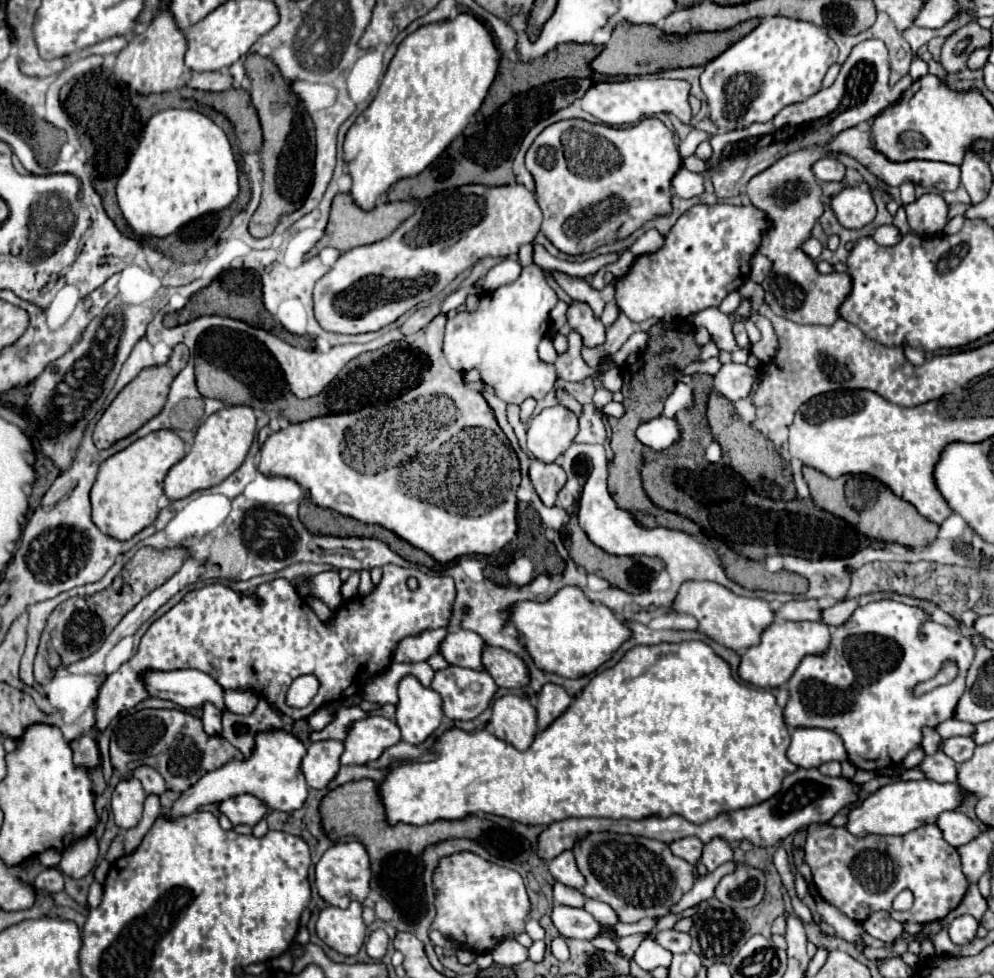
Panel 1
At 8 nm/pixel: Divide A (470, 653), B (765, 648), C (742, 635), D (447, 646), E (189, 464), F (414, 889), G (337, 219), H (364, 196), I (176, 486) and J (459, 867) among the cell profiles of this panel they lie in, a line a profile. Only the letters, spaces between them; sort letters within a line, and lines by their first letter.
A D
B
C
E I
F
G
H
J

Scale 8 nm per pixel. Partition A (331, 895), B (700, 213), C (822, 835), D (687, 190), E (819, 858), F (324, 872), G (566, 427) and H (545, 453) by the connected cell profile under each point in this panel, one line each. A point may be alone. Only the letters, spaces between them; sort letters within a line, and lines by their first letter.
A F
B
C E
D
G H

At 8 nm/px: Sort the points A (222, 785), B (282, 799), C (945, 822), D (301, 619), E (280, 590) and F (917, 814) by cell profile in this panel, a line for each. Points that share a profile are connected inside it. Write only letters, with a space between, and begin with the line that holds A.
A B
C
D E
F

